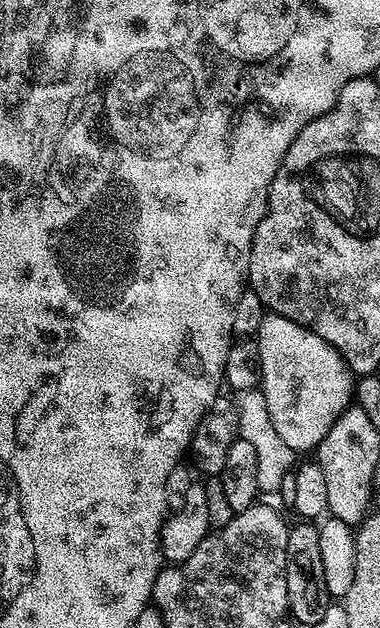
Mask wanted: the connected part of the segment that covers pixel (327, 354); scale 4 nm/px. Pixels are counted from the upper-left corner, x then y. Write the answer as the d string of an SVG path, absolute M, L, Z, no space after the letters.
M266 314L256 335L262 367L261 392L281 441L295 454L317 449L334 419L349 407L355 377L338 352L320 334L283 316Z

